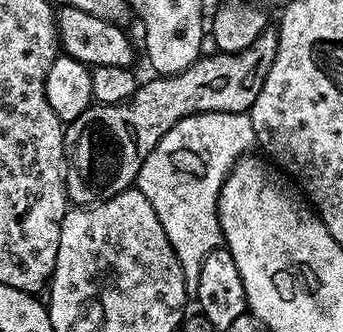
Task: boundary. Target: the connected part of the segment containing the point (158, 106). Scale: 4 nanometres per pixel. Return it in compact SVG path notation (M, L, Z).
M269 26L263 34L247 50L238 52L219 52L213 56L201 56L186 63L182 72L174 76L165 76L162 80L149 80L138 87L137 93L124 104L92 103L79 118L68 121L65 128L65 194L74 205L88 206L98 204L101 200L111 198L137 183L137 175L151 150L159 146L163 134L171 130L183 118L194 116L196 112L243 112L248 113L253 107L255 98L259 98L259 90L263 90L263 82L267 82L267 74L271 70L271 62L275 62L275 54L279 48L276 27Z

